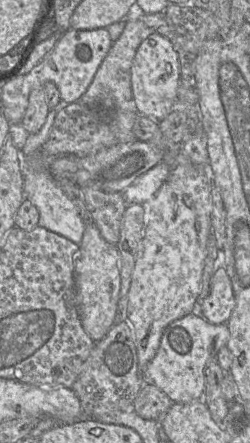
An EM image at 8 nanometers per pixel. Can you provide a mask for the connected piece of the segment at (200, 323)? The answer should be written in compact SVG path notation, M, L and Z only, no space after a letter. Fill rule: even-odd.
M194 313L172 322L164 330L157 353L145 369L146 381L161 389L173 403L202 400L208 363L217 357L229 338L227 323L215 325Z

